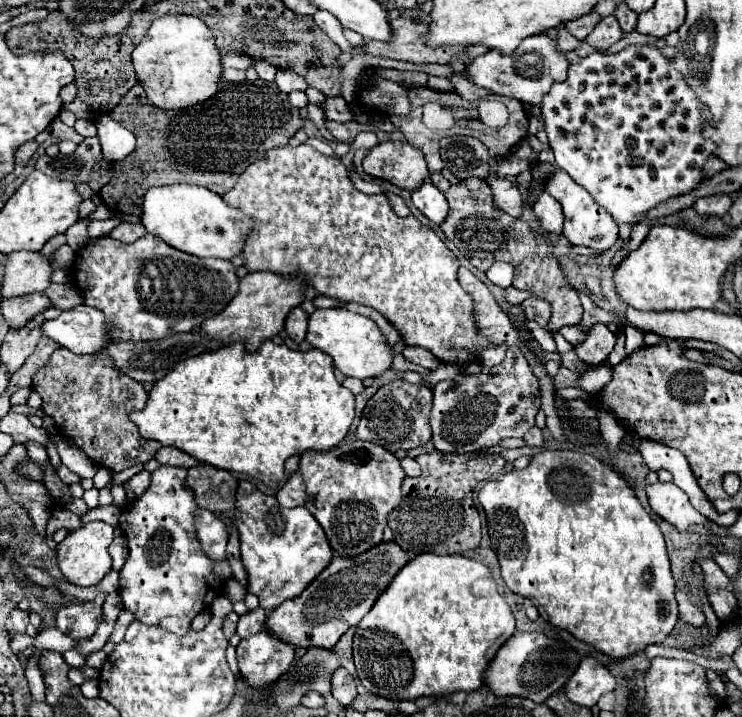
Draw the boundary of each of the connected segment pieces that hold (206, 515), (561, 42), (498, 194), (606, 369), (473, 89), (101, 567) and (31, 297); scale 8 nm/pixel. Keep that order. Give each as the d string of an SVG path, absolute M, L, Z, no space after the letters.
M199 508L195 512L195 530L197 530L197 540L203 552L215 562L225 560L227 526L213 512Z
M560 28L558 30L558 38L557 38L557 48L558 50L563 50L563 52L569 52L569 50L577 50L579 48L579 40L573 36L573 34L569 34L566 29Z
M489 176L487 178L487 184L491 186L493 190L493 198L495 198L495 204L507 212L509 216L513 218L521 218L521 206L523 206L523 200L521 200L521 192L515 184L511 184L509 180L505 178L499 178L499 176Z
M600 364L597 368L585 372L579 379L577 387L588 393L599 392L612 378L612 366Z
M451 76L449 80L451 80L451 84L455 86L455 92L457 92L461 98L465 98L467 102L475 102L475 100L487 98L487 96L491 94L489 90L485 90L485 88L479 88L479 86L475 86L475 84L471 84L471 82L469 82L469 80L465 80L463 76Z
M91 522L75 532L71 532L59 546L57 546L57 566L61 574L75 586L95 586L103 580L103 576L111 570L111 556L107 546L113 540L115 528L105 522Z
M33 292L33 294L17 296L13 300L3 300L1 314L9 322L11 328L21 328L33 316L37 316L39 312L43 312L47 308L51 308L49 298L45 294L41 294L41 292Z

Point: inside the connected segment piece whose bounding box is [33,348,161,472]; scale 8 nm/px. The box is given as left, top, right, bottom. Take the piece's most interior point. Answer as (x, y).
(90, 401)

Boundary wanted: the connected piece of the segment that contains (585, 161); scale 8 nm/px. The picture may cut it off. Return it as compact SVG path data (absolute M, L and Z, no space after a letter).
M627 46L623 48L621 52L617 54L599 54L599 52L593 52L589 54L587 58L583 58L579 64L571 64L569 68L569 76L565 82L557 82L553 84L551 92L543 98L543 106L541 106L541 112L543 112L543 118L545 118L545 132L549 136L549 144L553 148L553 154L555 154L555 162L561 170L565 170L579 186L583 186L599 206L603 206L615 222L625 222L629 226L635 226L639 220L639 216L643 216L647 210L655 208L657 204L673 198L673 196L679 196L679 194L687 194L691 192L701 180L701 166L703 162L713 156L713 142L711 140L705 140L701 136L701 118L709 118L709 110L699 102L697 94L687 86L685 78L675 70L675 66L671 64L669 58L665 58L657 48L651 48L651 46Z

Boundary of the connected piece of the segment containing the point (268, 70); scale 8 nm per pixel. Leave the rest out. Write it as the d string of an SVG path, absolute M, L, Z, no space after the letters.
M253 60L253 68L257 70L257 74L259 74L261 80L265 80L265 82L273 82L275 80L277 68L273 68L271 64L267 64L263 60Z

